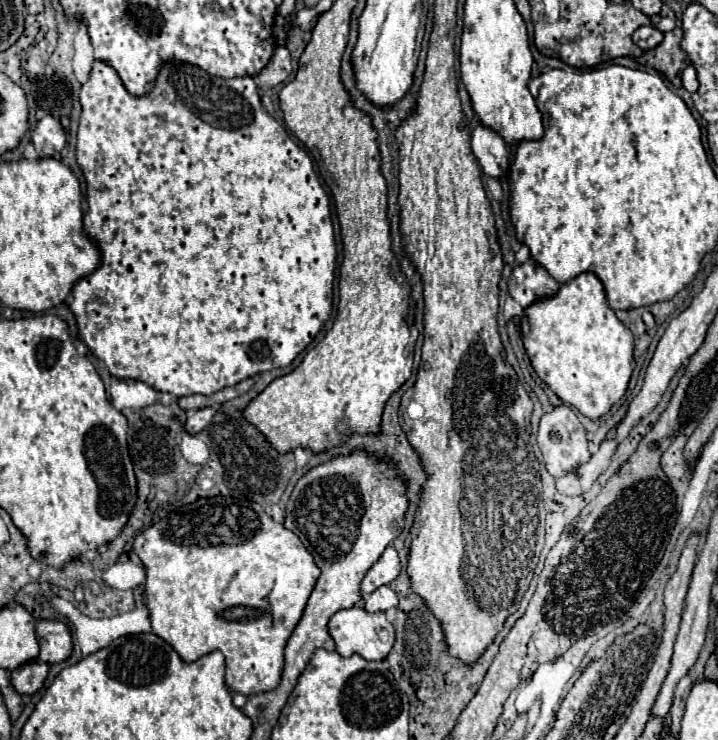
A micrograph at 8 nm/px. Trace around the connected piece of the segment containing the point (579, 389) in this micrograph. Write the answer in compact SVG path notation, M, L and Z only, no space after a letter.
M580 273L572 281L560 285L558 293L552 297L538 299L530 307L524 309L524 317L520 321L520 333L526 347L526 353L532 361L538 377L548 383L548 387L564 401L576 407L582 415L590 419L598 419L608 413L614 403L628 389L628 381L632 375L632 349L634 337L632 331L616 317L614 309L610 309L606 301L606 291L602 281L594 273Z

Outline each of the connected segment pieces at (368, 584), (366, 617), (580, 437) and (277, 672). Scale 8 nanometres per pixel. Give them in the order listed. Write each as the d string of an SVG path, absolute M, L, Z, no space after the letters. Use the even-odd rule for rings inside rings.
M390 545L382 553L382 557L376 561L376 565L364 575L362 593L368 595L382 585L390 585L398 575L400 575L400 559L398 559L396 549Z
M362 607L342 609L330 617L328 629L330 629L332 639L336 641L336 651L344 657L358 653L368 661L382 661L382 659L386 659L386 655L390 653L390 649L394 645L394 627L388 621L386 613L382 613L382 611L368 613Z
M560 405L554 411L542 415L540 429L538 429L538 445L540 445L540 451L544 455L546 469L548 469L548 473L552 477L562 477L568 471L576 469L578 465L582 465L582 463L586 463L590 459L586 429L578 421L576 413L566 405Z
M212 497L212 499L198 499L196 503L186 505L178 511L170 513L166 519L158 521L152 527L148 527L146 531L142 531L134 539L134 551L146 567L144 589L146 589L146 599L148 599L148 609L150 609L150 619L152 619L152 631L156 635L160 635L166 643L170 643L184 661L196 661L202 655L206 655L214 649L220 649L226 657L226 685L236 693L254 695L254 693L264 693L264 691L272 691L272 689L278 687L278 683L282 679L282 669L284 669L286 641L292 635L294 627L298 625L302 611L306 607L306 601L308 601L308 597L310 597L310 593L312 593L312 589L314 589L314 585L320 577L320 569L314 563L312 553L304 547L304 543L290 529L286 529L282 523L272 521L272 517L258 503Z

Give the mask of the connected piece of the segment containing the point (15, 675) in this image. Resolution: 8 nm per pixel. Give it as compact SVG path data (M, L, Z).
M32 661L12 671L10 681L20 695L34 695L44 685L46 675L48 675L48 665L44 661Z

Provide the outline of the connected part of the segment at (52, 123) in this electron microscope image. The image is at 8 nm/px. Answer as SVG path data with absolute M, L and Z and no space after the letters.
M52 115L42 117L32 133L32 143L40 157L54 157L56 153L60 153L66 145L66 133L60 121Z

